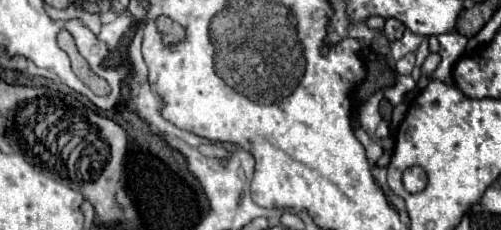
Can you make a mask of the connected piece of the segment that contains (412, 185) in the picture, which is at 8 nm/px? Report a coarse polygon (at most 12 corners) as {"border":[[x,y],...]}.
{"border":[[421,167],[403,171],[403,185],[409,193],[419,193],[427,185]]}

